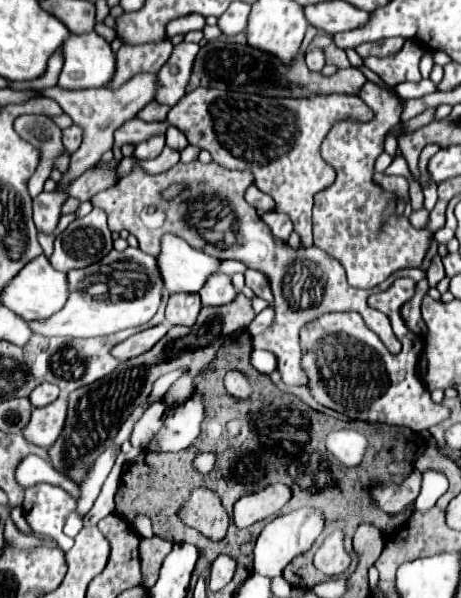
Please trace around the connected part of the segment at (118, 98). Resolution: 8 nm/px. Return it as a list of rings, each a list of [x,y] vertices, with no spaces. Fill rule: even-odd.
[[[139,73],[137,77],[133,77],[127,83],[123,83],[119,89],[101,87],[101,89],[65,91],[65,89],[59,89],[59,87],[49,87],[49,89],[38,90],[41,96],[55,99],[61,105],[61,109],[73,119],[73,123],[83,127],[83,143],[71,155],[71,167],[63,175],[61,183],[69,183],[71,179],[79,177],[83,171],[87,171],[89,167],[99,163],[101,155],[113,147],[113,131],[119,125],[123,125],[127,119],[133,119],[141,111],[141,107],[145,107],[147,103],[155,101],[157,87],[159,87],[157,73]]]

